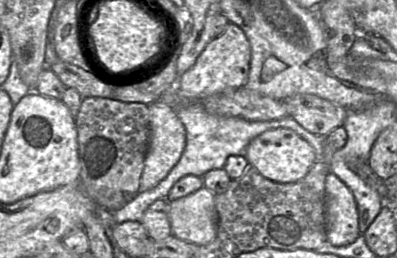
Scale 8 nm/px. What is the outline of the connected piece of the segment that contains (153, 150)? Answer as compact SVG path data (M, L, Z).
M158 100L149 106L150 140L140 181L140 192L157 186L180 160L186 132L175 107Z

